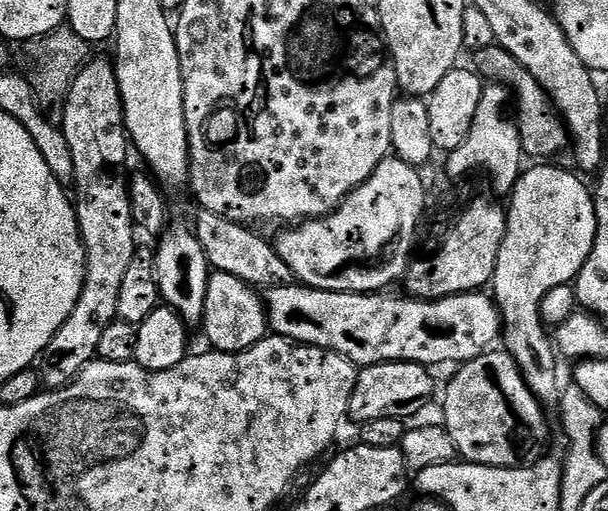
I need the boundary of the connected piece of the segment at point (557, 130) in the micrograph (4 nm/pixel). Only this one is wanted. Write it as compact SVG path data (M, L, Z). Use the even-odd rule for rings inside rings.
M500 45L476 49L473 57L473 68L480 77L491 83L506 85L513 94L513 109L514 112L515 109L519 112L517 124L524 154L528 158L535 157L531 159L555 159L562 149L564 152L569 145L567 124L563 122L563 116L555 110L545 87L541 87L541 83L537 83L537 79L533 79L533 75L529 75L529 71L525 71L525 67L521 67L521 63L517 63L517 59L513 59L513 55L509 55L509 51L505 51Z

